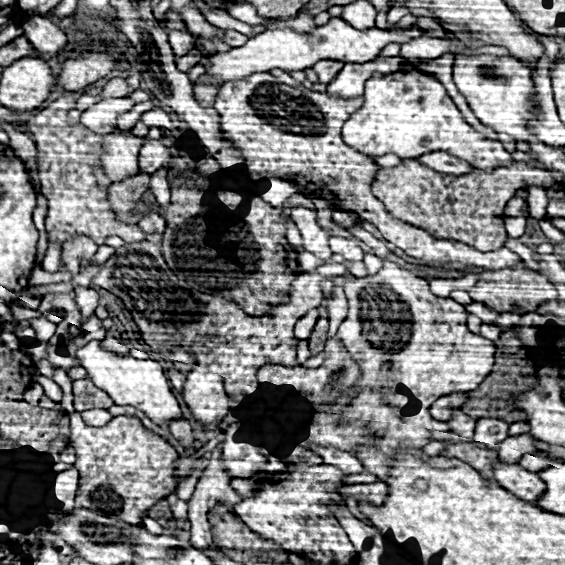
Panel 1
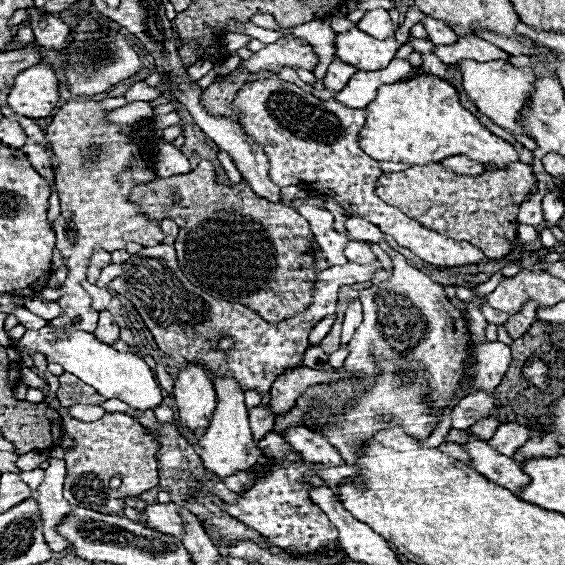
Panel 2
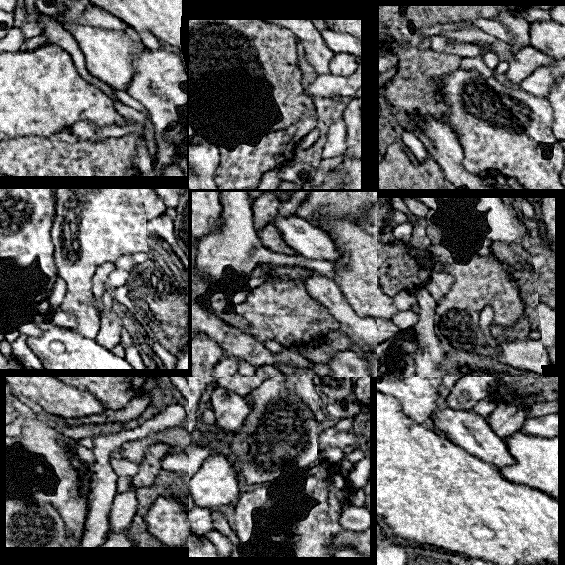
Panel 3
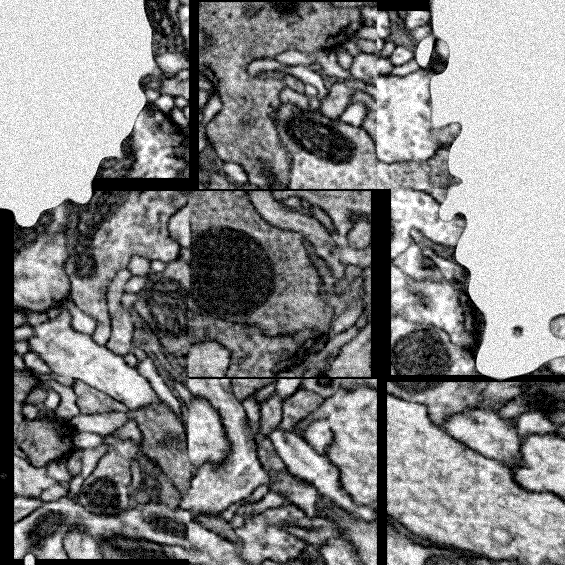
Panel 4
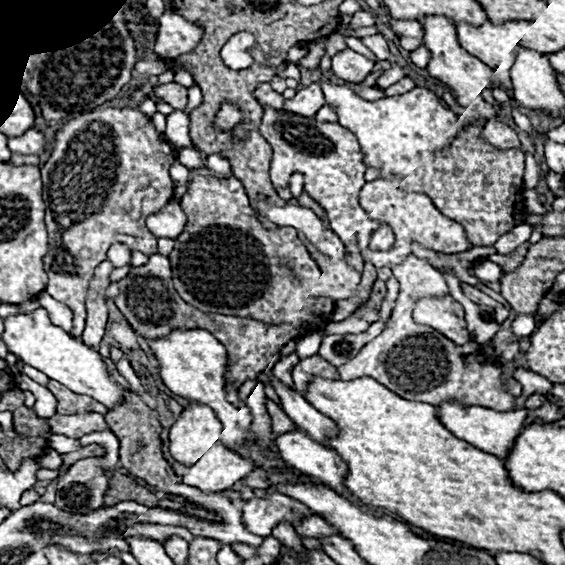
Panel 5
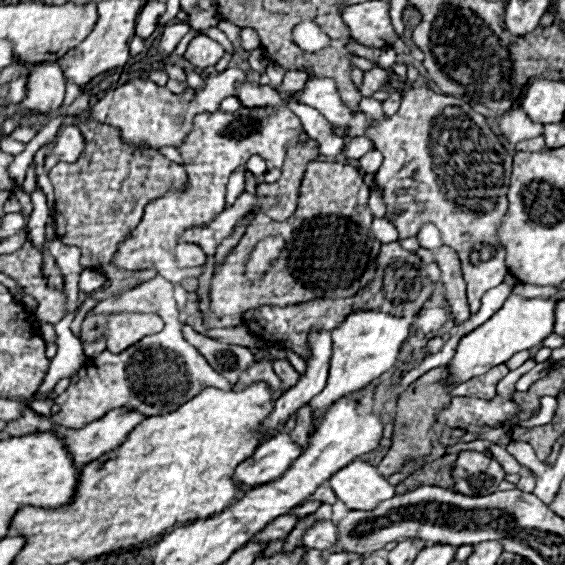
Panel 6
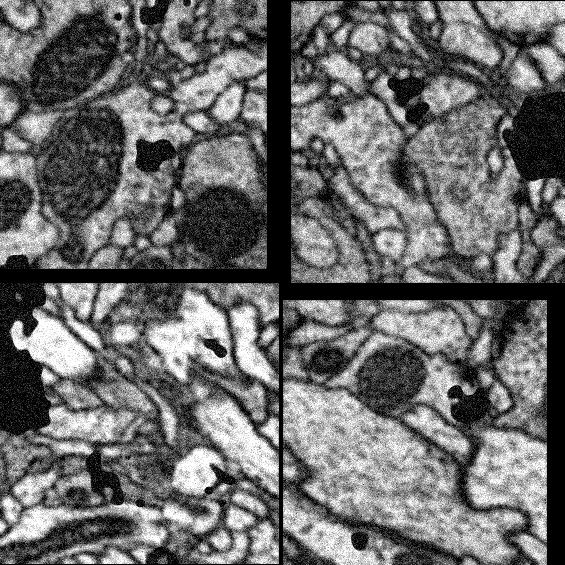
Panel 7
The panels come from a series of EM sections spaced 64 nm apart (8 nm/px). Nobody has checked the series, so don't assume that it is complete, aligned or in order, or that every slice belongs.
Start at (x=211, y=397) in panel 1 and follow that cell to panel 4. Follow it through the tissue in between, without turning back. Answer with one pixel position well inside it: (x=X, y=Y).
(x=204, y=440)

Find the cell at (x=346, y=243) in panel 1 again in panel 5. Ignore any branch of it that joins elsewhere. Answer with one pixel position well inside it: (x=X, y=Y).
(x=383, y=239)

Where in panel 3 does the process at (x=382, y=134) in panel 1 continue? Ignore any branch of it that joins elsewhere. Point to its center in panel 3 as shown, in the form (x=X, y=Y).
(x=29, y=95)

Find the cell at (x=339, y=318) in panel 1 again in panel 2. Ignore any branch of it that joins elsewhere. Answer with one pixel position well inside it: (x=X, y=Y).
(x=353, y=316)

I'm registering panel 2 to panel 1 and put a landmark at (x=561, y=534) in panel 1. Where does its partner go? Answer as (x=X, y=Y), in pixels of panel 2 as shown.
(x=548, y=529)

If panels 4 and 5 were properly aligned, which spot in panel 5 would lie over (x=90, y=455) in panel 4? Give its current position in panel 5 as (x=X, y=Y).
(x=66, y=458)

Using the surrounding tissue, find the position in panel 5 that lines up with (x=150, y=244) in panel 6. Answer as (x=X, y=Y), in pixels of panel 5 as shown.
(x=425, y=231)

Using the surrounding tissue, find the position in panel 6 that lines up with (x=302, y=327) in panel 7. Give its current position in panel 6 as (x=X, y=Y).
(x=244, y=325)

